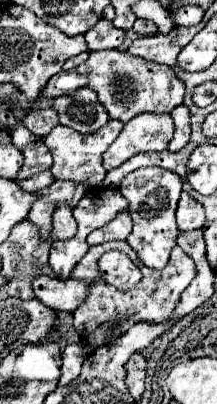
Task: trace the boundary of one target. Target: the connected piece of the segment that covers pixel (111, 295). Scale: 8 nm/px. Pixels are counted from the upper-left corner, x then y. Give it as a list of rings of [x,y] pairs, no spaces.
[[[108,241],[108,243],[102,243],[98,247],[90,247],[90,251],[84,257],[84,261],[80,261],[78,267],[74,267],[74,271],[70,273],[70,277],[80,279],[80,281],[86,281],[90,285],[88,297],[86,297],[85,301],[73,313],[73,325],[82,337],[92,335],[98,325],[102,325],[104,321],[110,321],[110,319],[126,319],[124,325],[118,325],[114,329],[114,337],[120,337],[122,331],[128,325],[134,325],[134,323],[140,323],[140,321],[156,321],[156,323],[166,321],[172,315],[172,309],[176,307],[176,301],[180,299],[180,293],[196,277],[196,265],[194,265],[194,261],[176,245],[172,249],[170,261],[168,261],[168,265],[164,269],[154,271],[154,269],[148,269],[148,267],[140,267],[142,281],[136,287],[128,289],[128,291],[118,291],[114,287],[108,287],[100,279],[100,275],[96,273],[96,261],[100,259],[102,253],[106,253],[110,249],[120,249],[120,251],[128,253],[128,255],[134,255],[132,247],[126,241]]]

